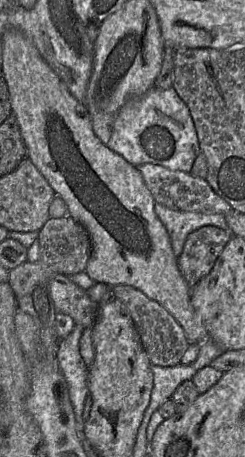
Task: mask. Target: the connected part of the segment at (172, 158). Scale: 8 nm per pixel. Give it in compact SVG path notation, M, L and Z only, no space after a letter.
M154 86L144 95L129 99L119 109L106 145L134 166L151 163L186 173L201 152L189 108L173 87L164 90Z

